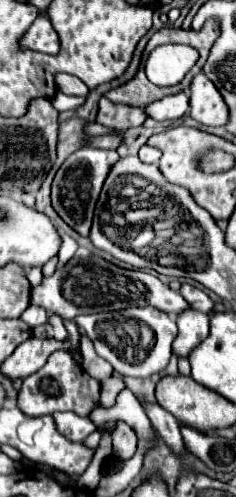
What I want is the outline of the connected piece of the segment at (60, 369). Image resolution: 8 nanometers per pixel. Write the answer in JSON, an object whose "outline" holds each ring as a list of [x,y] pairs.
{"outline":[[[53,351],[43,369],[23,379],[17,407],[29,417],[43,417],[53,411],[73,411],[77,415],[87,417],[89,411],[99,403],[99,391],[99,381],[89,377],[89,373],[83,367],[79,367],[69,353]]]}

